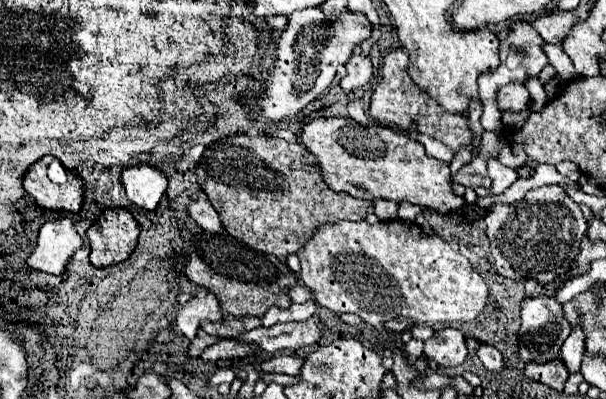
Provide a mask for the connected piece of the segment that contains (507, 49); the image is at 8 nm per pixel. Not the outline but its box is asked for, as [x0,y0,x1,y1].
[478,21,548,131]

